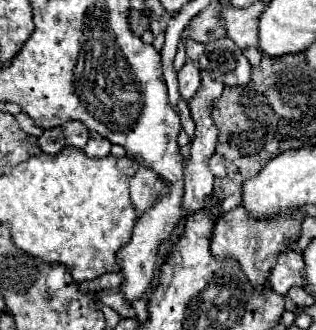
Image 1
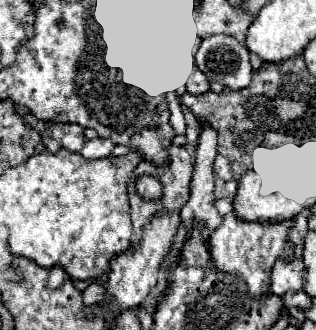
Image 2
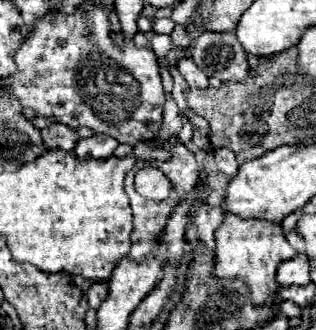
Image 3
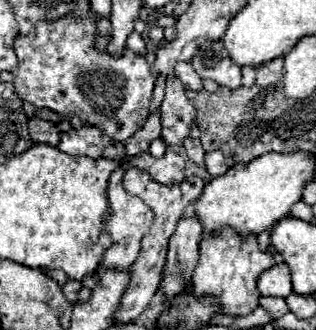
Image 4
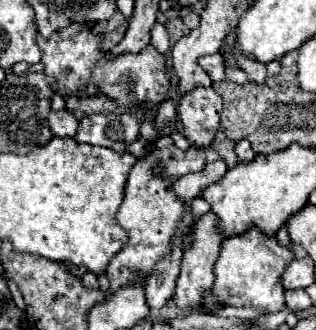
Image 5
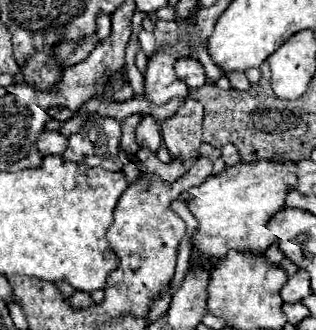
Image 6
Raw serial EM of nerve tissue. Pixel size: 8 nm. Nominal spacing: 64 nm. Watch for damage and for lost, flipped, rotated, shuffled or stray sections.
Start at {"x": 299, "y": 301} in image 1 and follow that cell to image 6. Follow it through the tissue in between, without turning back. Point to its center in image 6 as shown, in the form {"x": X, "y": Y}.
{"x": 296, "y": 312}

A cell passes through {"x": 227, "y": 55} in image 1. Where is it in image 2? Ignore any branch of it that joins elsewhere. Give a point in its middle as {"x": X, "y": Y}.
{"x": 224, "y": 59}

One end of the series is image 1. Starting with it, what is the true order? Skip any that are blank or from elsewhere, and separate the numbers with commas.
1, 2, 3, 4, 5, 6

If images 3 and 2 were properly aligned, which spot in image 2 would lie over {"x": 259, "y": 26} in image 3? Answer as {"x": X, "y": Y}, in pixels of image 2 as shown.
{"x": 265, "y": 34}

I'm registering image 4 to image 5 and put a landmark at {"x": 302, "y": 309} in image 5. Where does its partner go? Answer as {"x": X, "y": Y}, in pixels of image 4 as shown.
{"x": 278, "y": 320}

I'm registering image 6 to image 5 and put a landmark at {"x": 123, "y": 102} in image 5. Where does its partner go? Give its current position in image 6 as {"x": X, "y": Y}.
{"x": 102, "y": 112}

